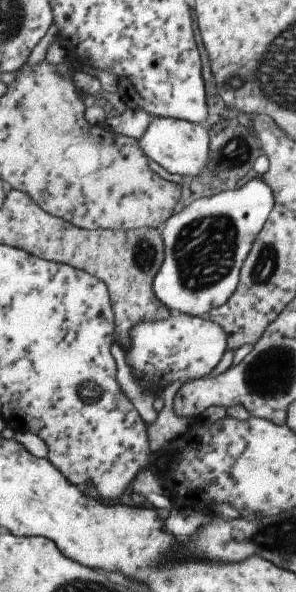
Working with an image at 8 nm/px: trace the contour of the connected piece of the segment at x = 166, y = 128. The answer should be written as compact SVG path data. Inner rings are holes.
M151 116L147 127L136 140L144 156L171 174L197 177L204 166L208 152L207 131L196 123L168 117Z

